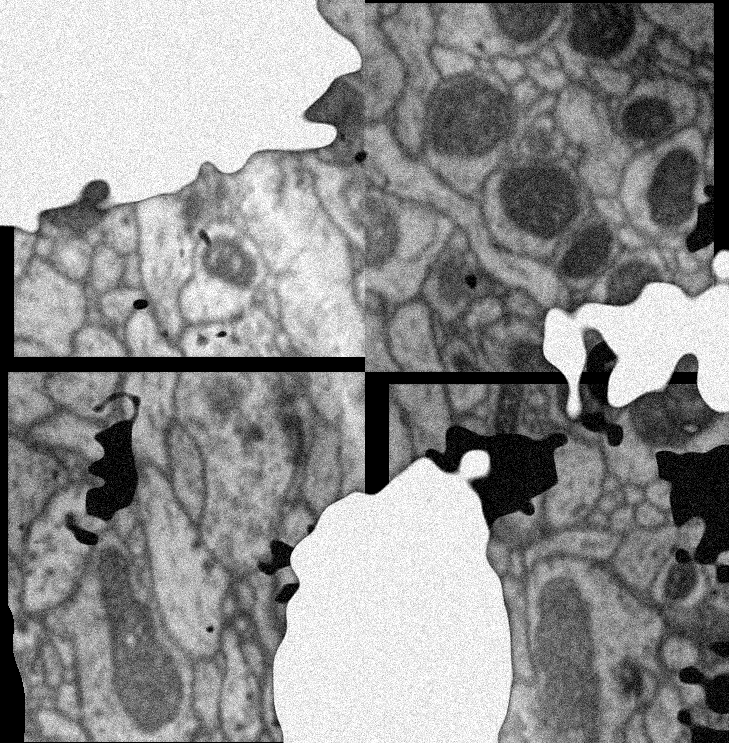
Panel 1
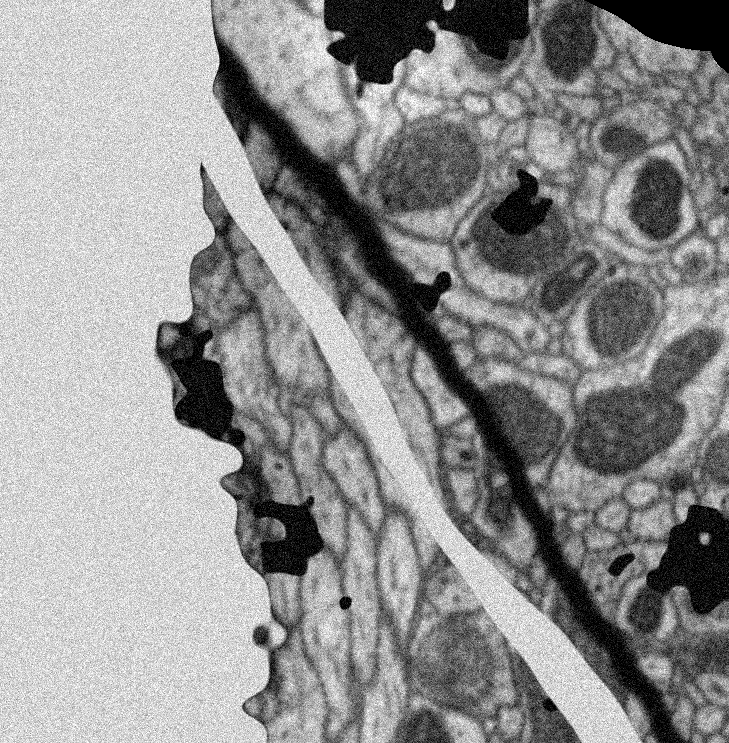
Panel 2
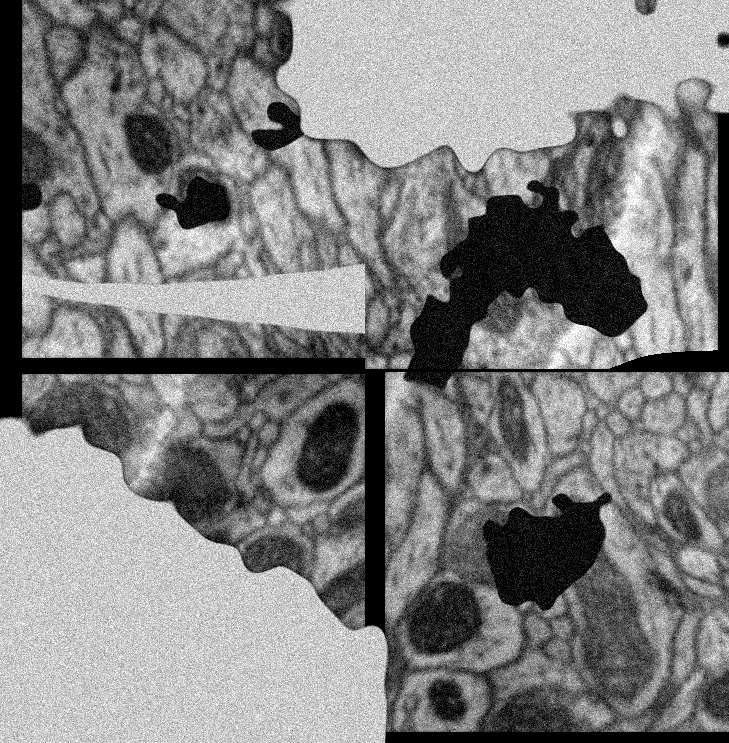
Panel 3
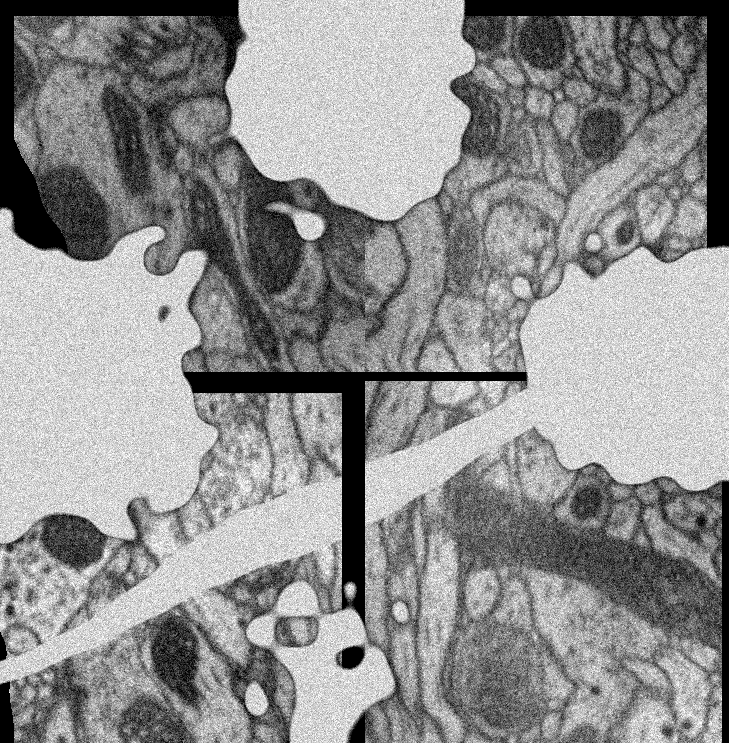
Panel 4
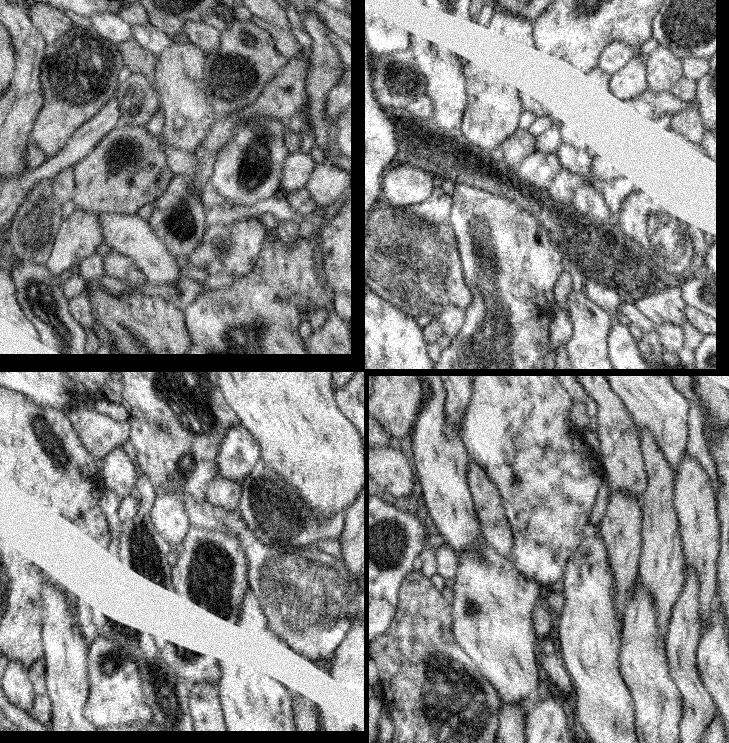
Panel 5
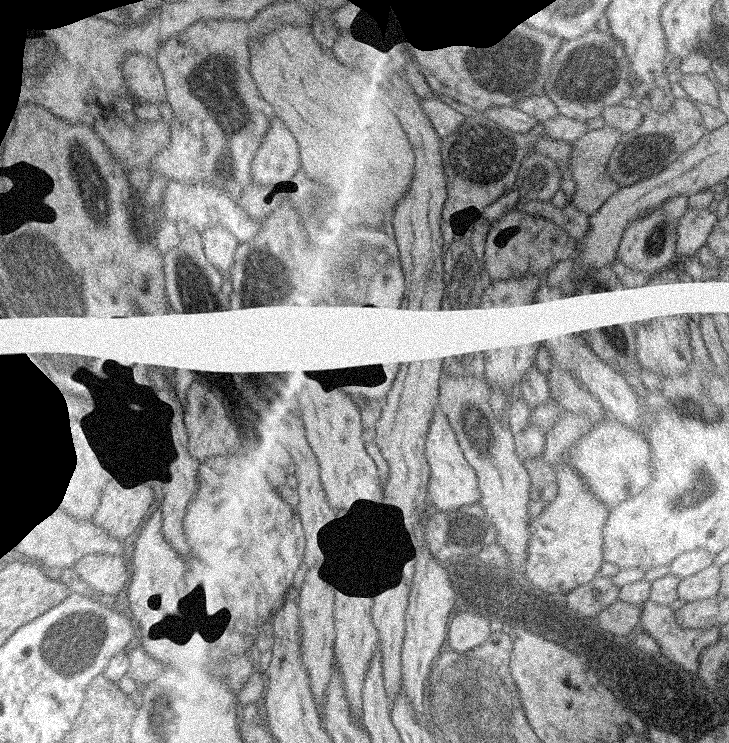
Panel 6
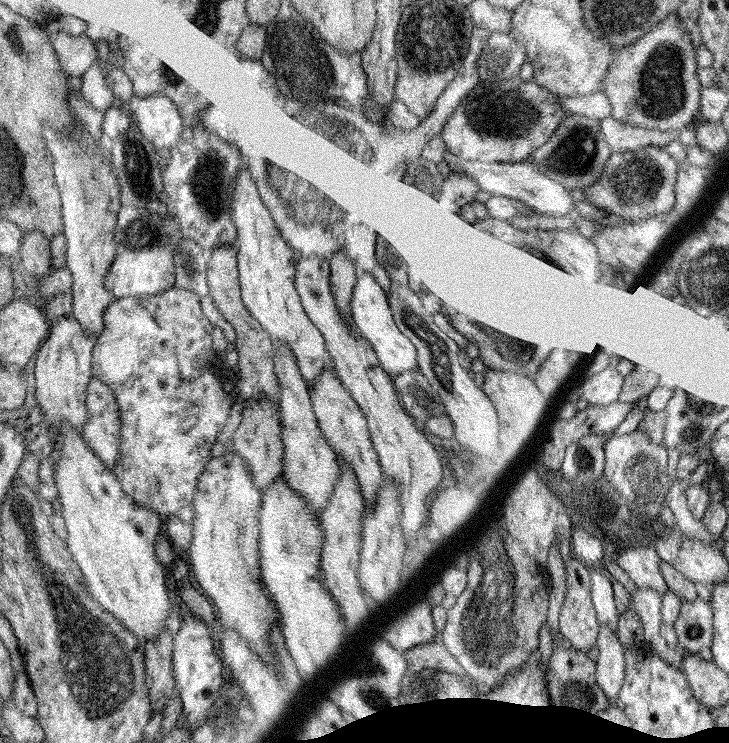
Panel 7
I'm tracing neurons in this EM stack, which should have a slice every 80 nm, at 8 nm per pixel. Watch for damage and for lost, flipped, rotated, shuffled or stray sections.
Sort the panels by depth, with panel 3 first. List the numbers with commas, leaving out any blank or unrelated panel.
3, 2, 1, 7, 5, 6, 4

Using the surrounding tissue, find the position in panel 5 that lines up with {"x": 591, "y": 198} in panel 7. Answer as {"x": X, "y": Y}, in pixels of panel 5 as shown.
{"x": 182, "y": 261}

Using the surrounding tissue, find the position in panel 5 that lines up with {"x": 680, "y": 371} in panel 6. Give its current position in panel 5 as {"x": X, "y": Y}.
{"x": 242, "y": 266}

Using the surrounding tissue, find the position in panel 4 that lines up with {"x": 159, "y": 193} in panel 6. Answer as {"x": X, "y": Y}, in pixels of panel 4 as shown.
{"x": 176, "y": 113}

